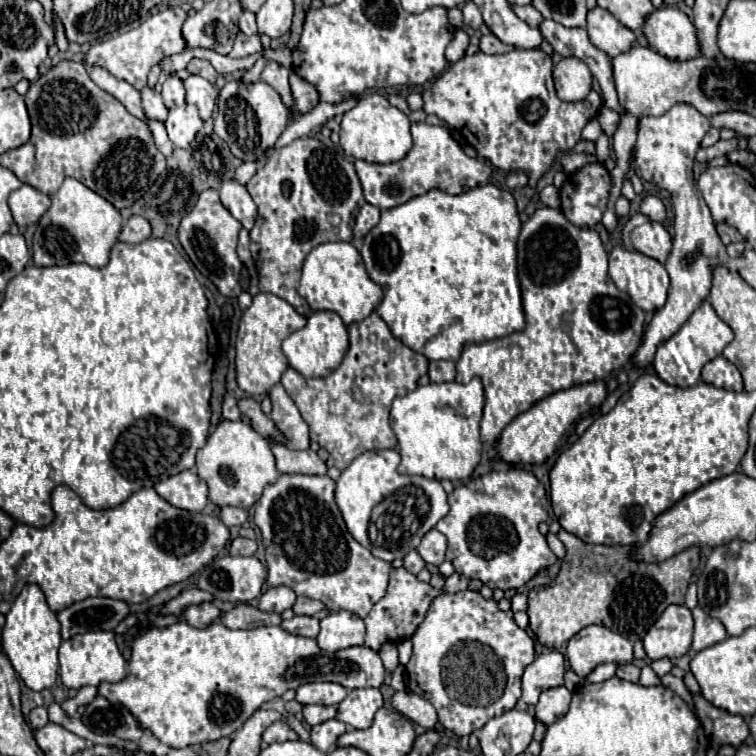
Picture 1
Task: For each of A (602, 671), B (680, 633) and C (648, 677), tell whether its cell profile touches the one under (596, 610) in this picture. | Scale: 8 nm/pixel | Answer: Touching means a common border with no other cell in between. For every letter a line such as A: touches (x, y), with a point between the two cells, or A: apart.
A: apart
B: touches (659, 616)
C: apart

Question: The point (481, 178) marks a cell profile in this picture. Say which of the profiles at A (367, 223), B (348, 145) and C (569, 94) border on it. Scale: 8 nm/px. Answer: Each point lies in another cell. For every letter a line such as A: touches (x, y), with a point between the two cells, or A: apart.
A: touches (374, 205)
B: touches (392, 161)
C: apart

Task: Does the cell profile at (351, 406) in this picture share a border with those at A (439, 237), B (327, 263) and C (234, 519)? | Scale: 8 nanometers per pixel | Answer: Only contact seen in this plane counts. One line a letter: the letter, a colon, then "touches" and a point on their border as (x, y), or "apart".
A: touches (398, 338)
B: touches (362, 319)
C: apart

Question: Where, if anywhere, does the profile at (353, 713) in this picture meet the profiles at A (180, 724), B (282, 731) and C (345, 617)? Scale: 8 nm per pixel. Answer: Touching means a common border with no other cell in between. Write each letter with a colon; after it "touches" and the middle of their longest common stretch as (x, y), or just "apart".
A: touches (365, 687)
B: apart
C: apart

